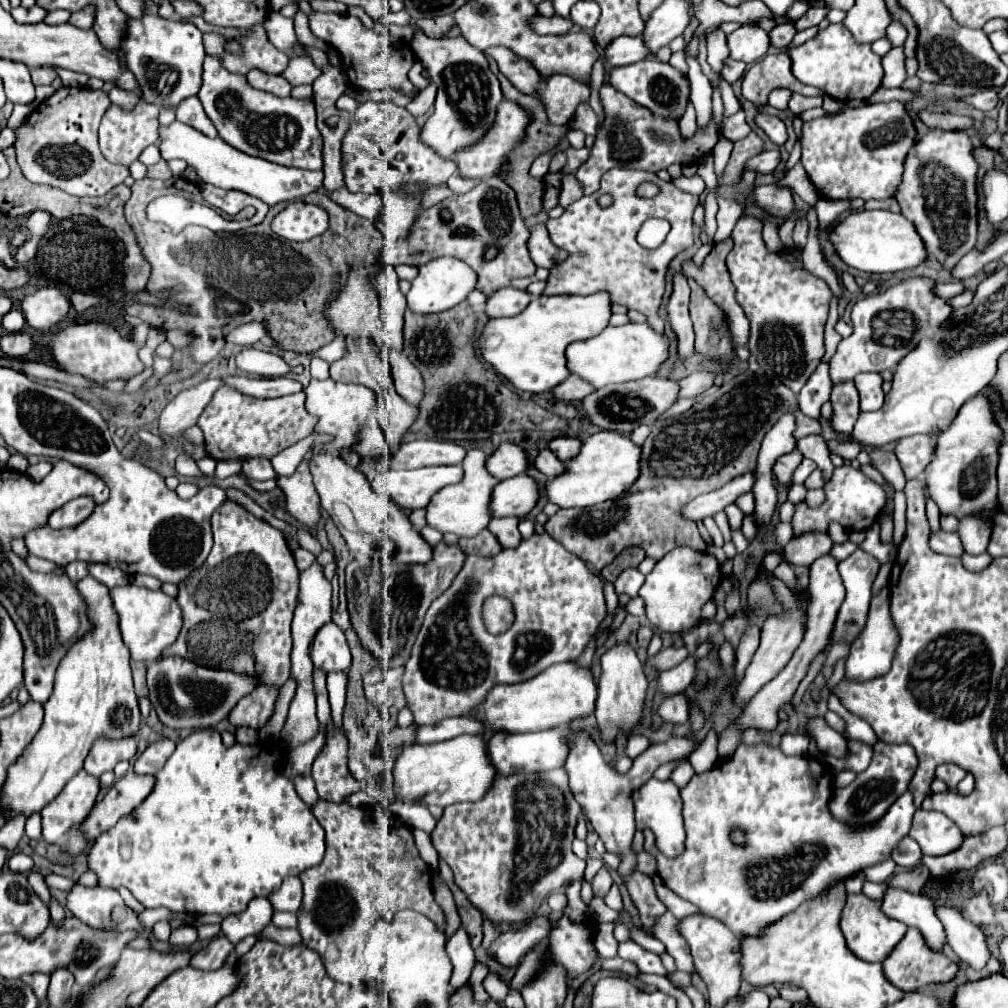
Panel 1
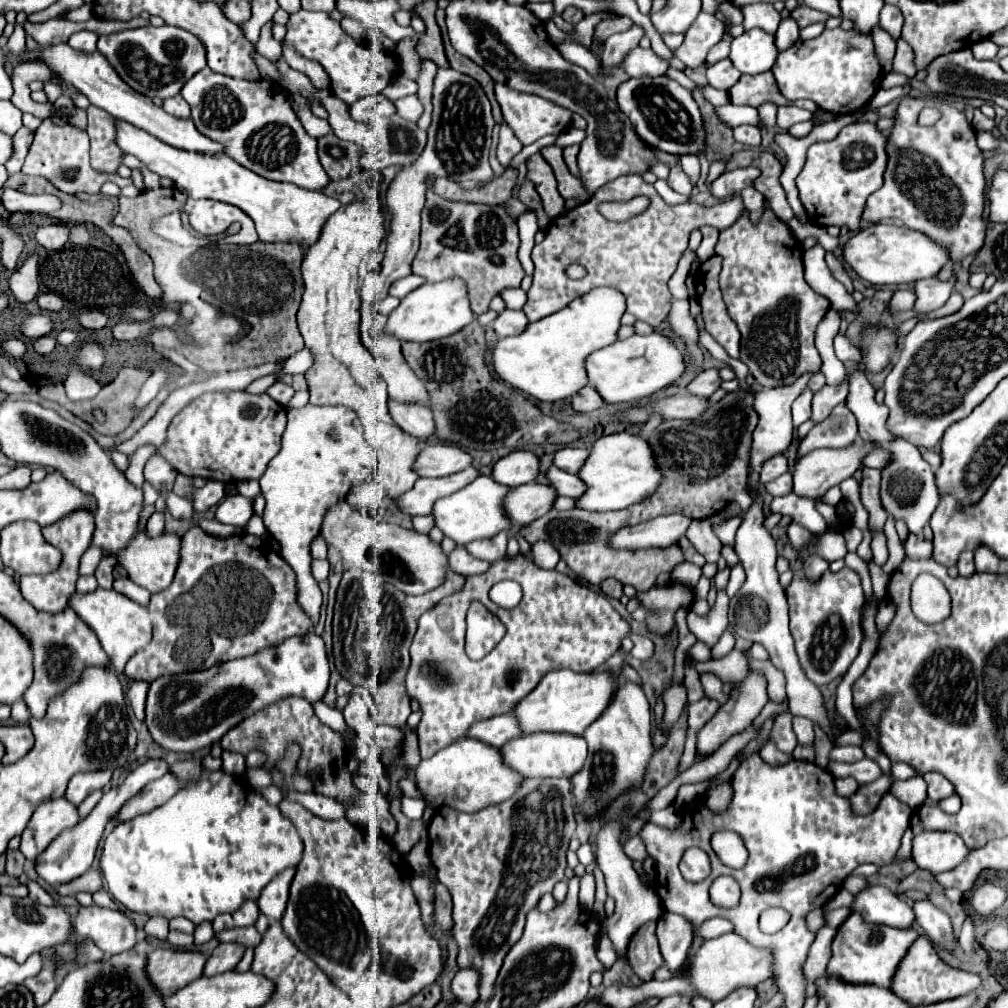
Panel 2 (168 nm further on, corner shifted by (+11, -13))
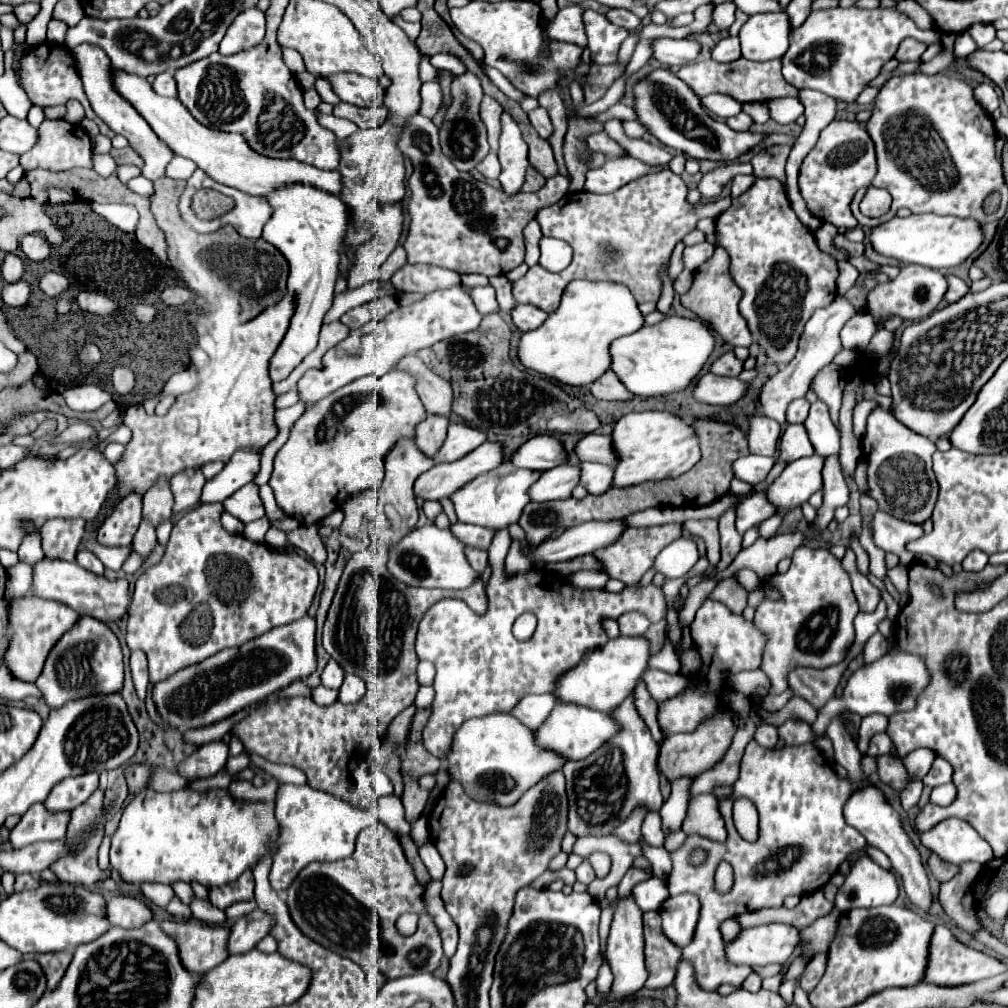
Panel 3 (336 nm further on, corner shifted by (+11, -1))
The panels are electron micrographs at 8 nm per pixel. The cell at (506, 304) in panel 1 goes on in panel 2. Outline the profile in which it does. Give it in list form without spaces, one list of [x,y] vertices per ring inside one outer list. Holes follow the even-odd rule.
[[[504,310],[504,312],[500,312],[500,316],[496,318],[496,322],[492,326],[494,326],[498,338],[516,336],[526,330],[528,318],[522,310]]]

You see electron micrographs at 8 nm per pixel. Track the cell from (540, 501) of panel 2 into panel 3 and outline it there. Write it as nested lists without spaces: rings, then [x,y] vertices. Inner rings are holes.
[[[560,464],[552,470],[544,470],[540,478],[528,488],[528,496],[532,502],[548,502],[548,500],[564,500],[572,496],[572,488],[578,484],[576,466]]]

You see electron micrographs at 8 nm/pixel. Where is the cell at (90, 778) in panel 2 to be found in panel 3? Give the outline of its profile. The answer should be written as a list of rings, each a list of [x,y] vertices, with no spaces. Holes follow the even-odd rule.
[[[96,772],[66,778],[52,788],[52,792],[46,798],[46,806],[52,812],[72,810],[80,802],[84,802],[88,798],[88,794],[92,794],[92,790],[96,790],[96,788],[98,788],[98,774]]]

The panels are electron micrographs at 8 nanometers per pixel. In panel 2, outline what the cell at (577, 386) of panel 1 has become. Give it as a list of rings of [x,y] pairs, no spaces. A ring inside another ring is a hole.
[[[588,384],[586,388],[582,388],[574,398],[572,398],[572,408],[576,412],[592,412],[604,406],[604,400],[600,398],[598,390],[594,390],[592,384]]]

